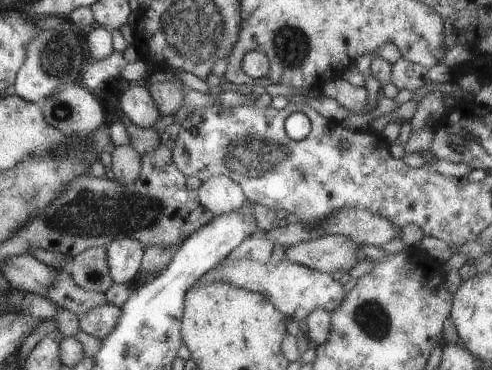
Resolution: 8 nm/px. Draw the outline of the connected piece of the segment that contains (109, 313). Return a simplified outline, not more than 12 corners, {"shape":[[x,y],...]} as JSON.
{"shape":[[106,301],[80,314],[82,332],[102,340],[121,309]]}

